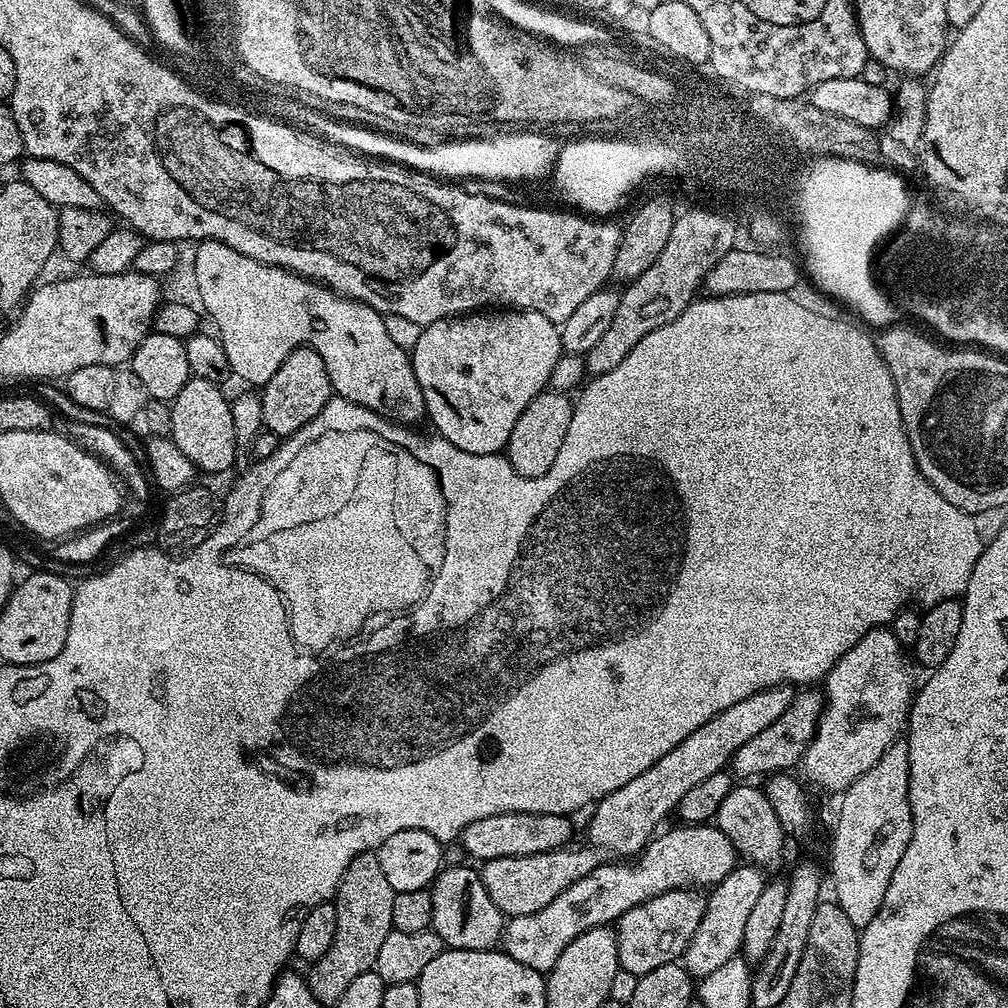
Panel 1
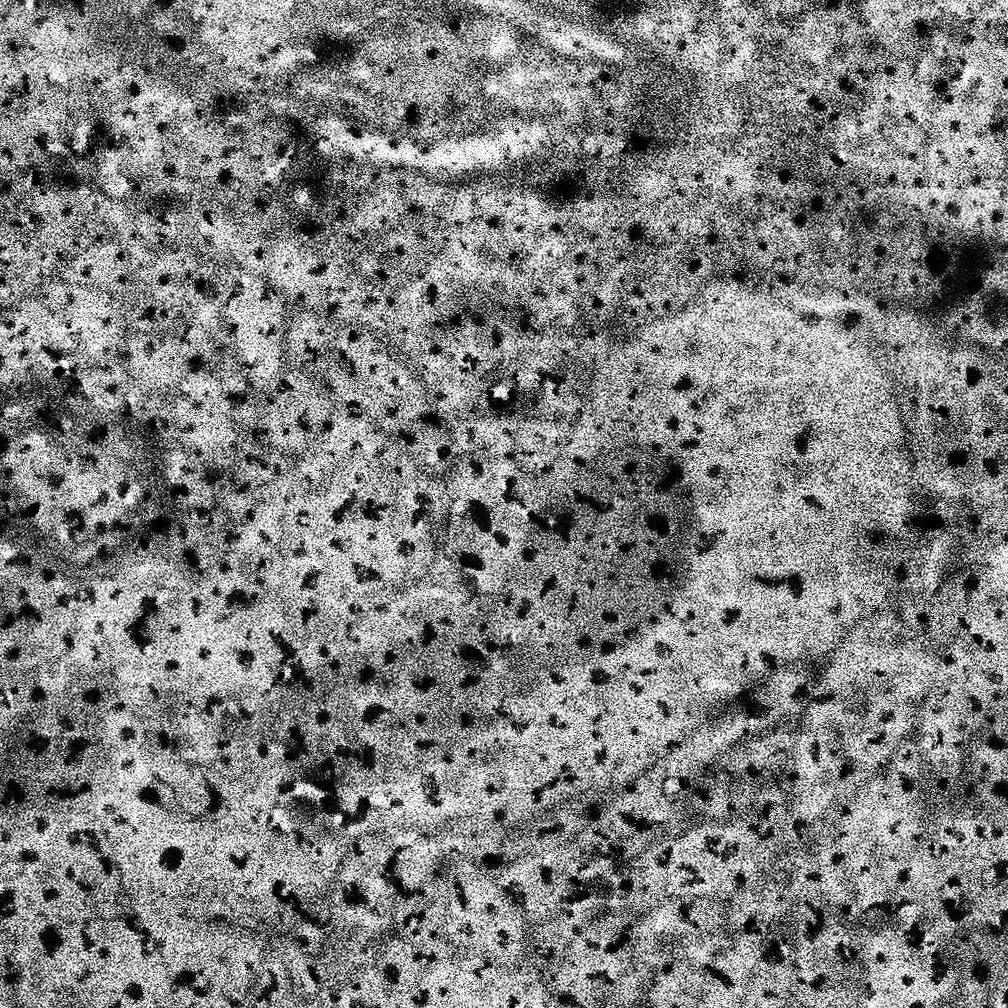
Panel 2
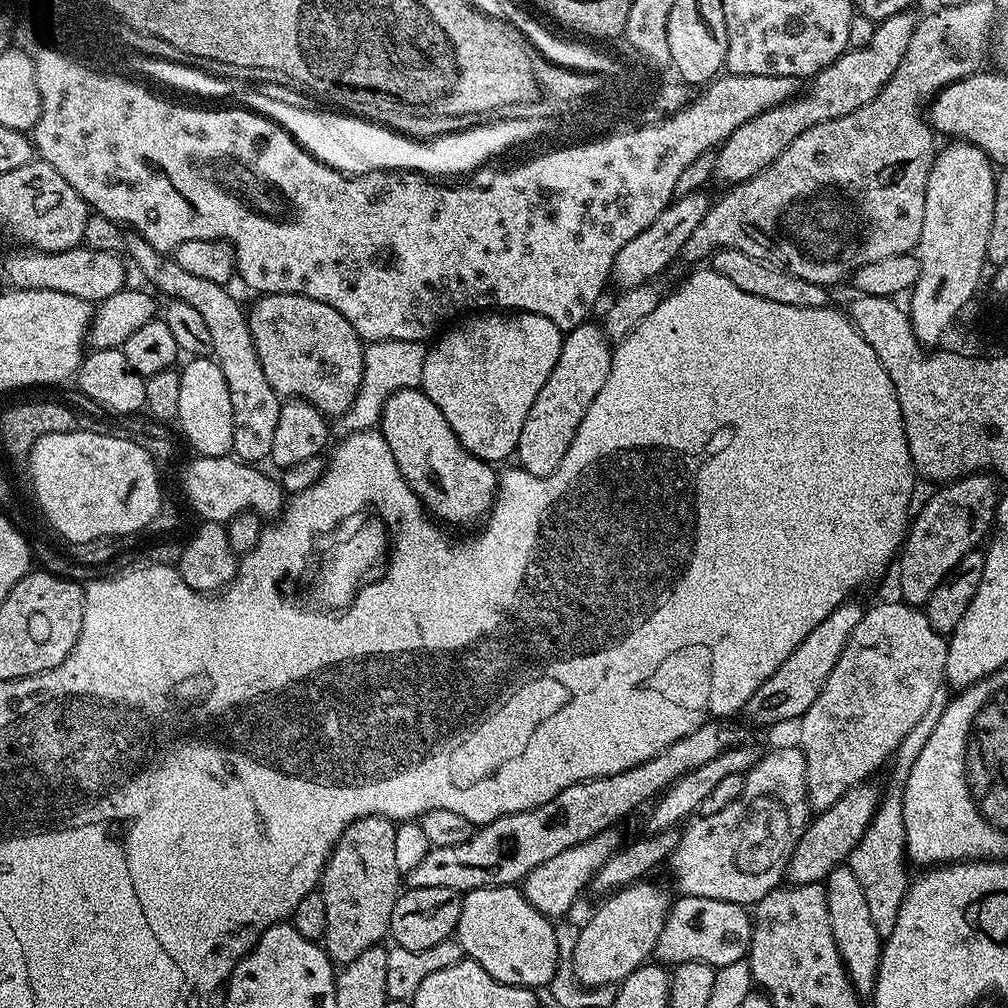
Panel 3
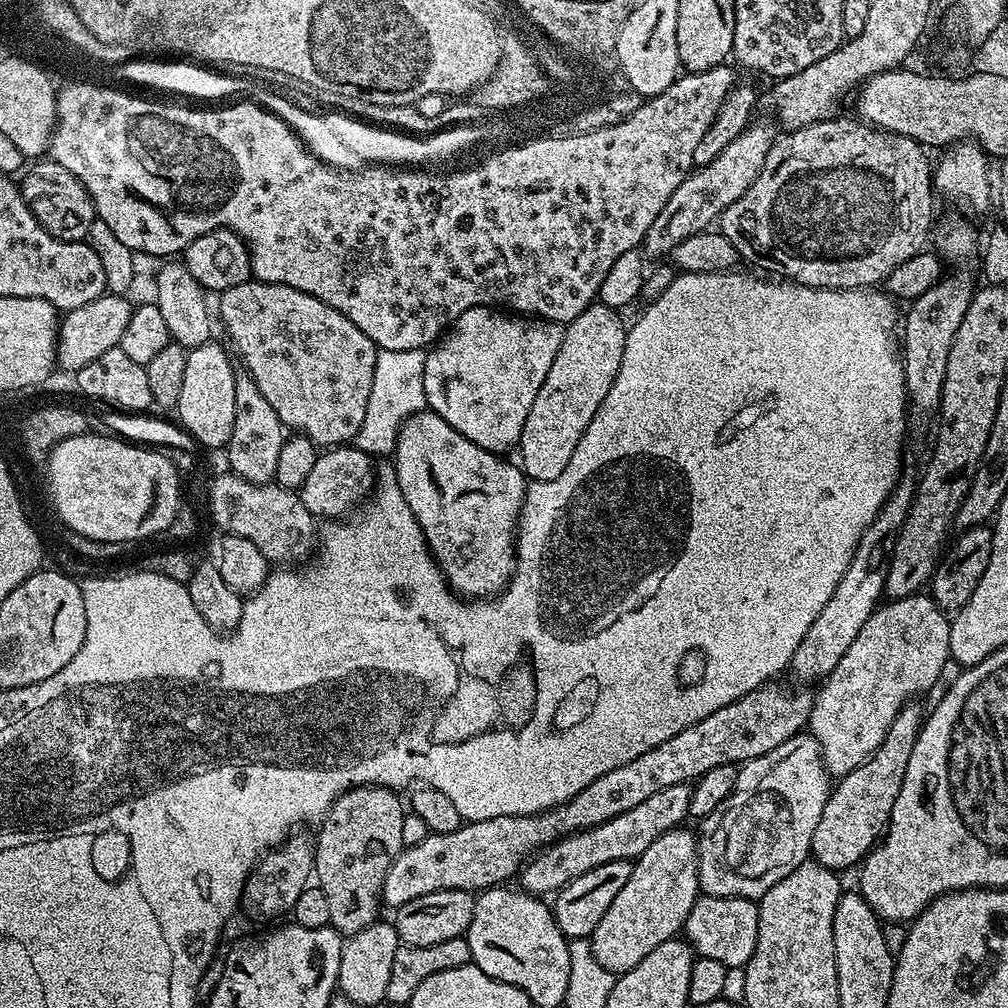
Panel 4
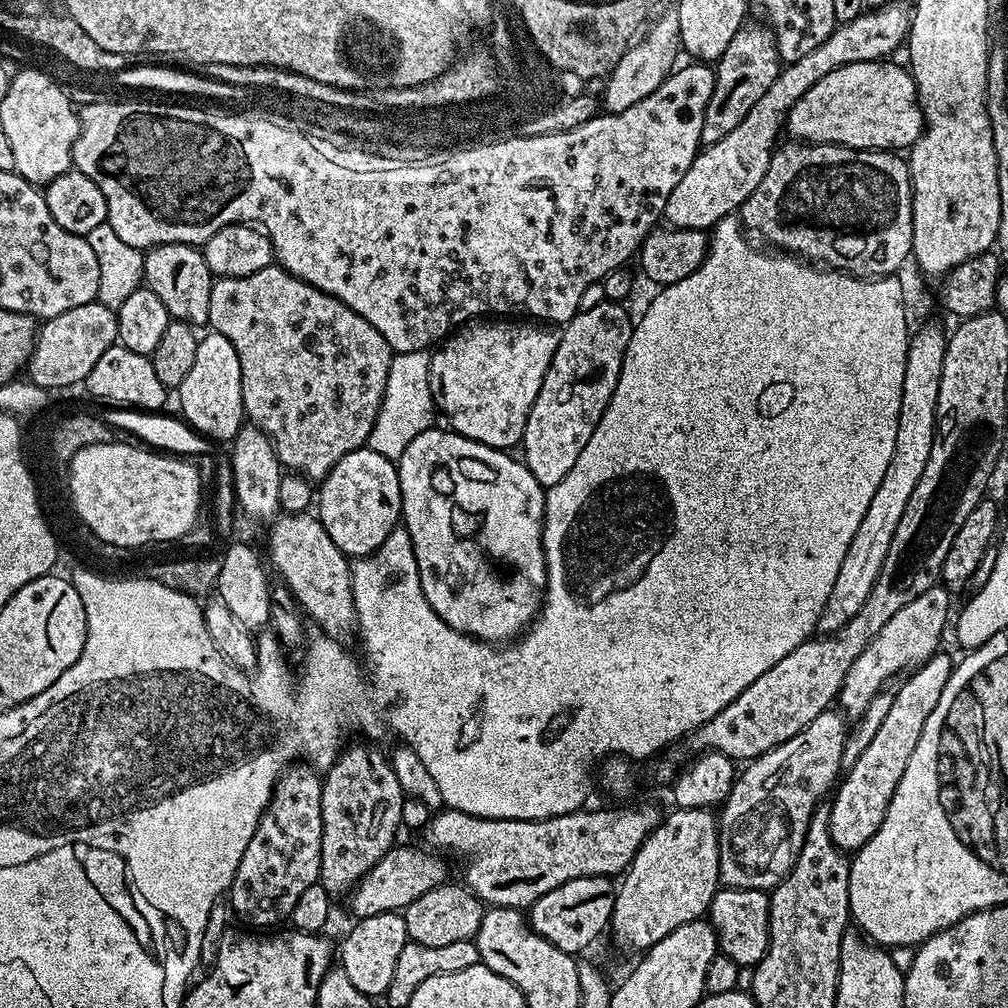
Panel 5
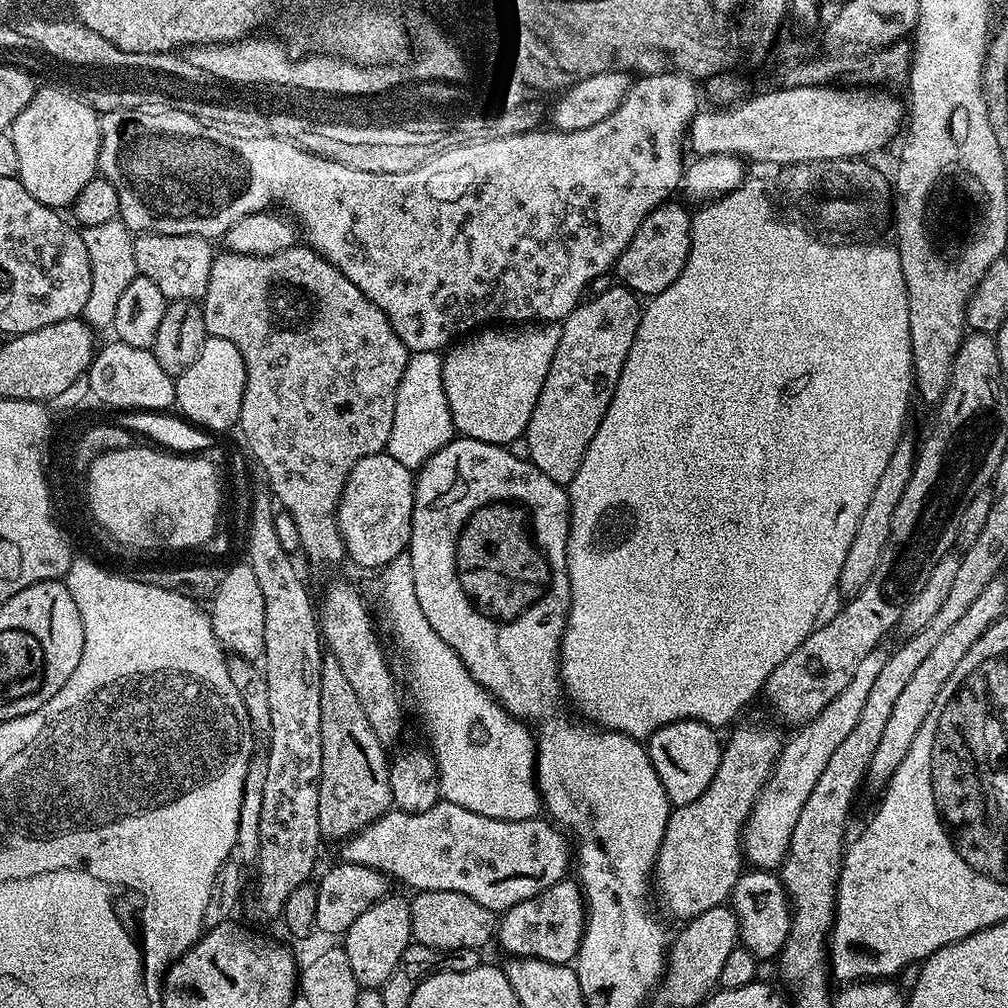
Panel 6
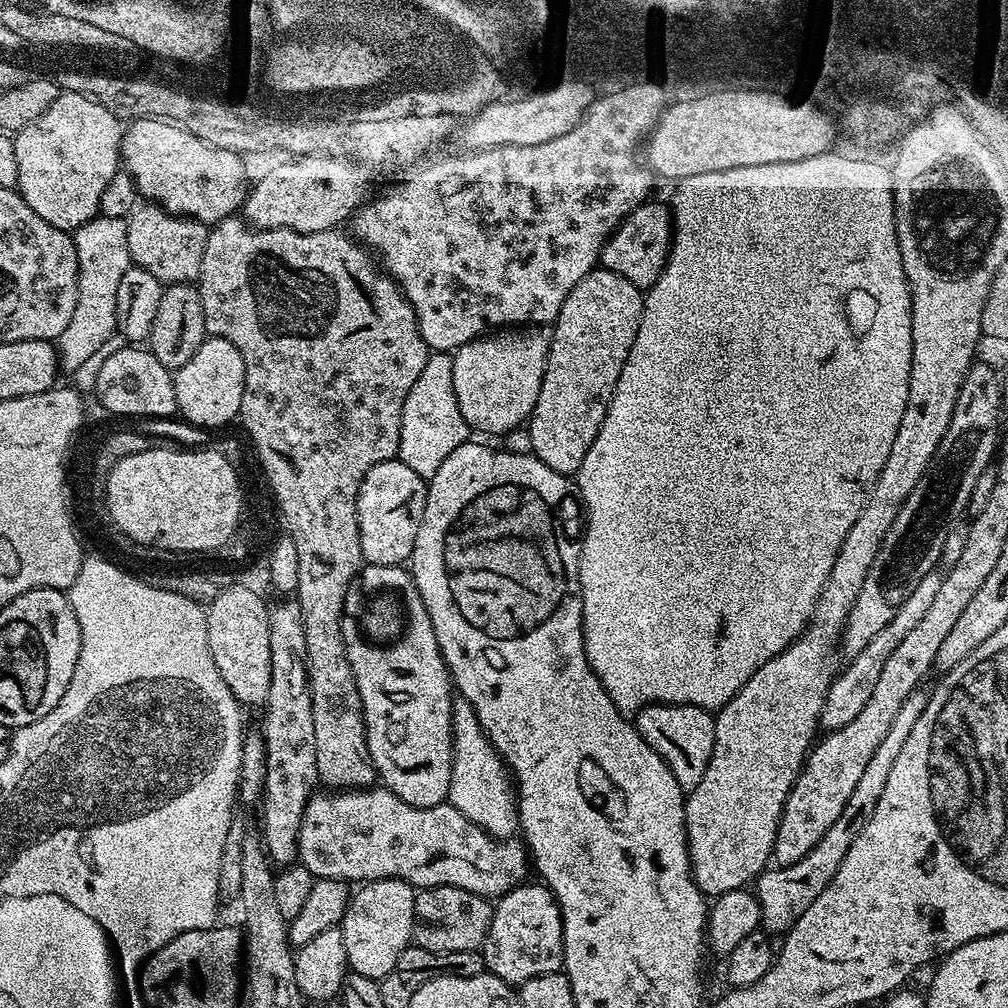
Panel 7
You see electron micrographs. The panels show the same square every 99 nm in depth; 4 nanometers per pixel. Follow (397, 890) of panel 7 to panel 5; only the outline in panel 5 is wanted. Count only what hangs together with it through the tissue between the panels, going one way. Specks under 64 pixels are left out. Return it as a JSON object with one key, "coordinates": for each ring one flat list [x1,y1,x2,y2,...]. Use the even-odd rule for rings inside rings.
{"coordinates":[[387,912,373,916,361,916,356,925,348,932,344,945,338,948,338,964,346,970,350,983,362,994,373,998,383,997,390,986,390,977,394,974,394,965,398,963,398,954,402,954,402,946,410,941,406,922,400,912]]}

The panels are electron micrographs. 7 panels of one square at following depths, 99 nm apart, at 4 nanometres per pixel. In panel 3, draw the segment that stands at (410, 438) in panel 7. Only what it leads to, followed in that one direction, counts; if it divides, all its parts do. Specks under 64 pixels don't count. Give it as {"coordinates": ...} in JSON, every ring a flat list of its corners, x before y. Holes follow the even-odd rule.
{"coordinates":[[373,340,364,349,364,373,358,394,343,416,331,425,333,437,343,438,356,432,375,429,380,423,386,398,403,388,420,388,428,348,418,340]]}

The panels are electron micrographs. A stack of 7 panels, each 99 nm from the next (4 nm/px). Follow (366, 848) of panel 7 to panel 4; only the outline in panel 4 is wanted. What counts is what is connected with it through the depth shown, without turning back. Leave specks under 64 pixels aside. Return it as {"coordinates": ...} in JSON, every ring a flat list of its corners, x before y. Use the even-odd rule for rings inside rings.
{"coordinates":[[691,783,666,786,666,790,650,794,650,798,645,798,638,806,626,810,626,814,618,814,618,818,610,818,610,822,602,822,584,832,570,832,567,836,557,838,547,848,540,849,520,869,519,887,531,895,543,897,544,892,559,892,575,876,586,874,586,870,594,866,619,860,635,861,636,857,646,850,646,846,650,846,650,842,662,838,662,834,670,830,681,827,689,819,691,797]]}

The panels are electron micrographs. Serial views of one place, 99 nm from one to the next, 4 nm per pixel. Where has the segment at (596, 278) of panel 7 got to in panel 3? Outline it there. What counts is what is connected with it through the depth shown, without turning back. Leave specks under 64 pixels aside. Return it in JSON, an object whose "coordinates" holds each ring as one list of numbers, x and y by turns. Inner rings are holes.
{"coordinates":[[582,323,564,336,558,362,554,362,554,370,550,370,546,386,538,390,538,398,534,398,530,414,526,414,522,434,518,434,514,456,520,459,517,460,519,467,535,476,549,476,558,470,562,458,566,458,566,450,570,450,570,442,574,442,574,434,586,410,590,410,590,402,594,402,594,398,598,398,598,390,606,386,612,354,610,341,599,323]]}

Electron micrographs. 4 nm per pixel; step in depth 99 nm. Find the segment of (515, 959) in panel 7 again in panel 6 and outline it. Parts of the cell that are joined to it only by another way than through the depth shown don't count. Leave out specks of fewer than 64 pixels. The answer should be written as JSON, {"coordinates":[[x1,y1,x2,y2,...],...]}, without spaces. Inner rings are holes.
{"coordinates":[[565,878,503,913,498,920,498,944,500,940,512,958,533,956,551,964,571,965,580,949,585,919,584,893,575,879]]}

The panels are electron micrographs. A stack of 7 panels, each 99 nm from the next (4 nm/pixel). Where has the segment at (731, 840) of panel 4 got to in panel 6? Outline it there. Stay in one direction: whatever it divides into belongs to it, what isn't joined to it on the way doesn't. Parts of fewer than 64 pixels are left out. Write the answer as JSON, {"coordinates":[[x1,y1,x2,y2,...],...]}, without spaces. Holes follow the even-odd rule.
{"coordinates":[[883,647,873,650,862,658,858,670,854,670,854,678,846,685,846,690,822,710,806,725,803,725,792,737,787,737,781,747,780,757,776,760,776,767,772,776,764,784,760,797,754,802,752,812,744,824,742,833,742,856,748,860,753,869,776,870,784,863,784,856,788,853,790,838,794,834,794,825,798,822,798,814,802,814,802,806,806,806,806,798,810,798,810,790,814,790,814,782,818,782,822,770,826,770,826,762,830,762,830,754,838,750,850,730,854,730,858,723,858,714,862,714,866,697,874,687,874,678,878,678,878,670,882,670,888,652]]}

